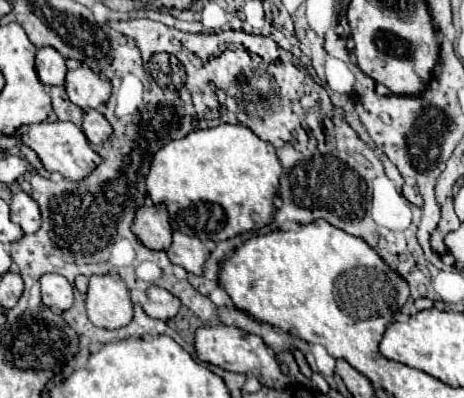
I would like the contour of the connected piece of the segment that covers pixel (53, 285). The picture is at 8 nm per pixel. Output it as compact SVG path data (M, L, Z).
M48 273L40 279L42 285L42 303L58 309L58 311L66 311L72 307L74 303L74 291L72 285L68 283L66 277L56 275L56 273Z

